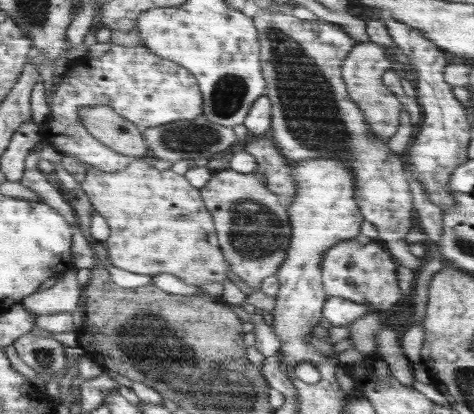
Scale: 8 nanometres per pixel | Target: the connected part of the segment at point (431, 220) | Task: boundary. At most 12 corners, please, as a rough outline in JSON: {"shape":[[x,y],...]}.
{"shape":[[407,177],[417,222],[437,244],[443,235],[442,209],[433,205],[425,187]]}

